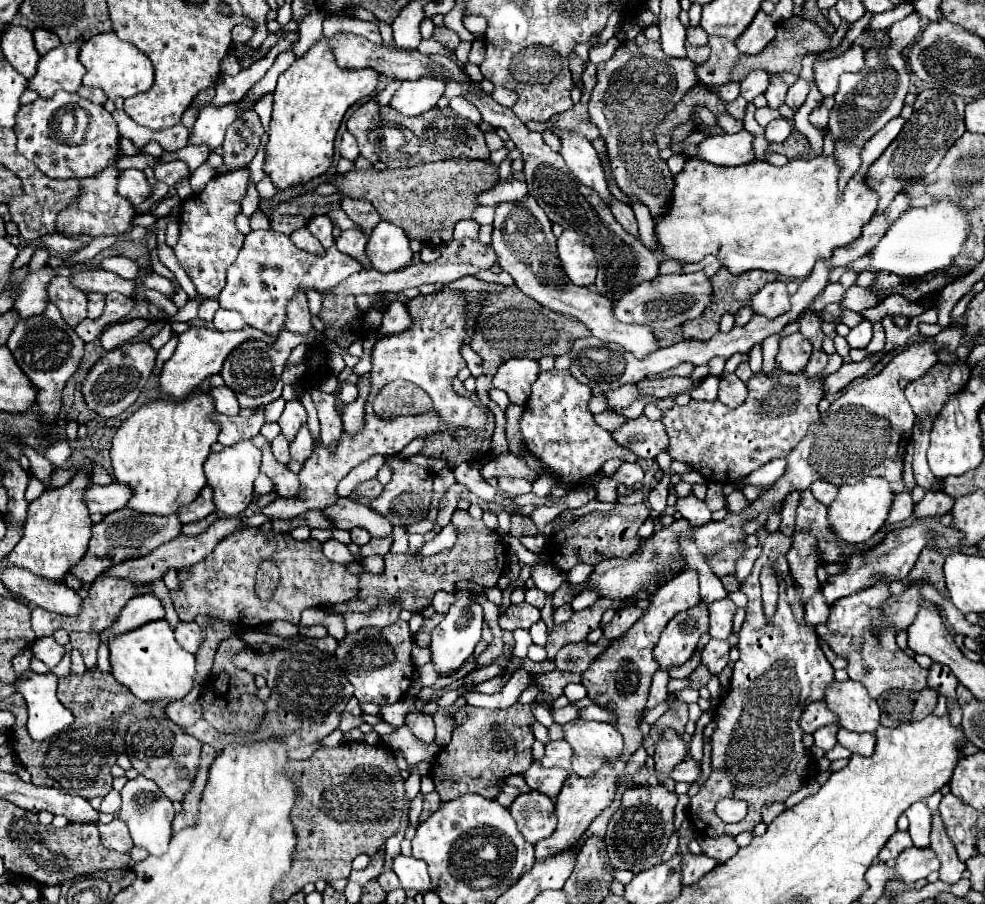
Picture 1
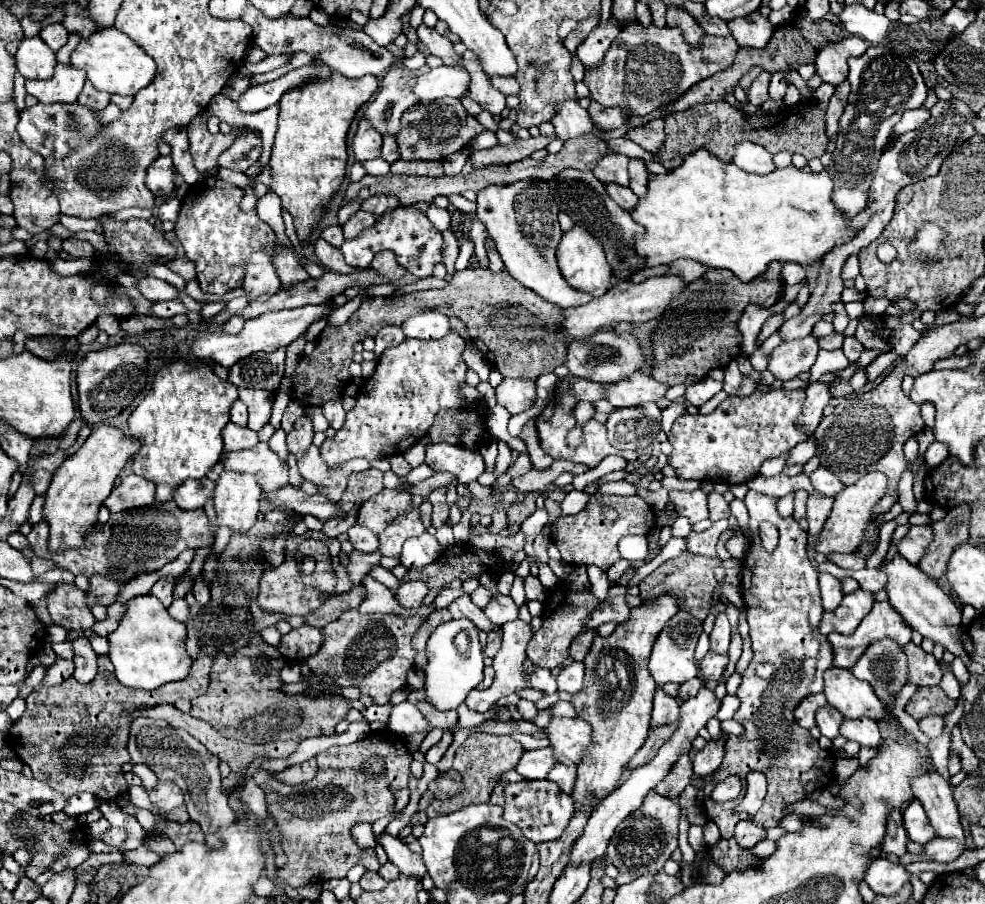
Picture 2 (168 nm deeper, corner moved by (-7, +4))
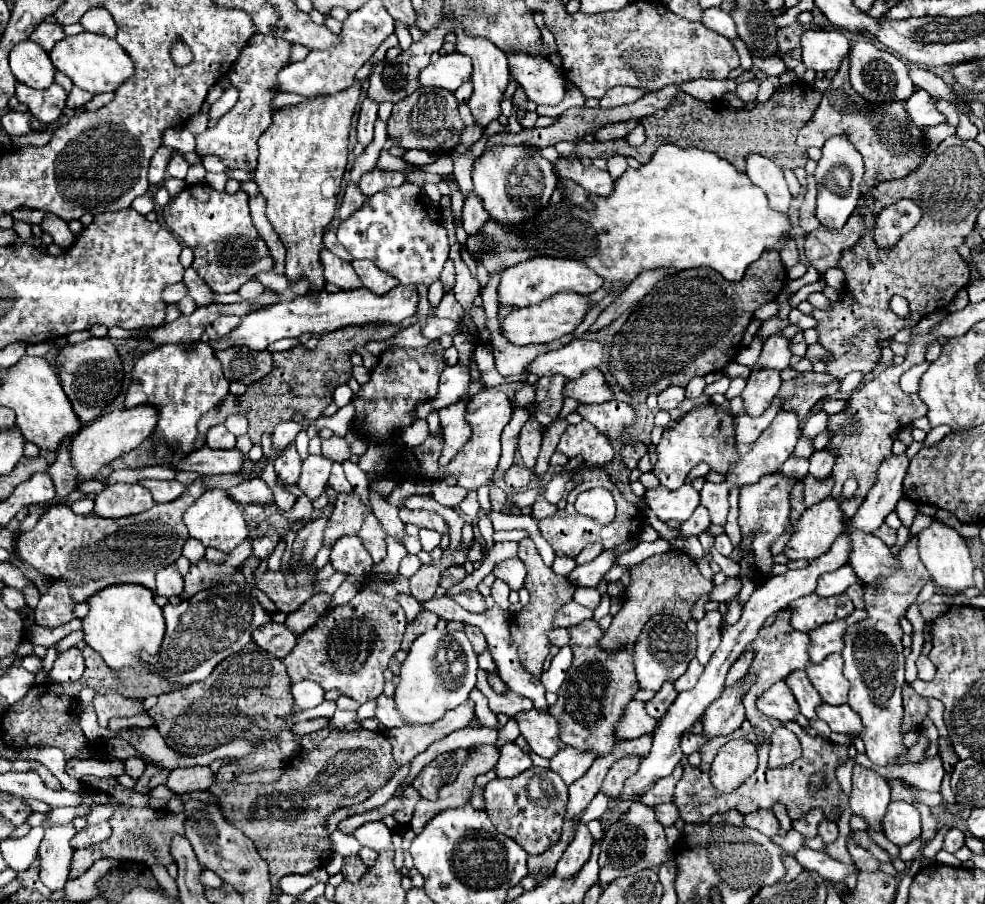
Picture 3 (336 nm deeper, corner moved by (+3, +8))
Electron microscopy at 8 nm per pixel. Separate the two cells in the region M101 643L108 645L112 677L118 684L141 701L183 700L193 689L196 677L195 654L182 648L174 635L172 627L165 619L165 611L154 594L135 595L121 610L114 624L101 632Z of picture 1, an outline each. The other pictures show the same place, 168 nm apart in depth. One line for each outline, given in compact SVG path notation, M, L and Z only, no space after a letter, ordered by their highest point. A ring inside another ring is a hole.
M154 594L135 595L121 610L114 624L101 632L101 643L108 644L111 634L124 634L139 629L140 626L155 620L165 619L165 611Z
M166 619L155 620L124 634L108 638L112 677L141 701L183 700L193 689L196 677L195 654L182 648Z

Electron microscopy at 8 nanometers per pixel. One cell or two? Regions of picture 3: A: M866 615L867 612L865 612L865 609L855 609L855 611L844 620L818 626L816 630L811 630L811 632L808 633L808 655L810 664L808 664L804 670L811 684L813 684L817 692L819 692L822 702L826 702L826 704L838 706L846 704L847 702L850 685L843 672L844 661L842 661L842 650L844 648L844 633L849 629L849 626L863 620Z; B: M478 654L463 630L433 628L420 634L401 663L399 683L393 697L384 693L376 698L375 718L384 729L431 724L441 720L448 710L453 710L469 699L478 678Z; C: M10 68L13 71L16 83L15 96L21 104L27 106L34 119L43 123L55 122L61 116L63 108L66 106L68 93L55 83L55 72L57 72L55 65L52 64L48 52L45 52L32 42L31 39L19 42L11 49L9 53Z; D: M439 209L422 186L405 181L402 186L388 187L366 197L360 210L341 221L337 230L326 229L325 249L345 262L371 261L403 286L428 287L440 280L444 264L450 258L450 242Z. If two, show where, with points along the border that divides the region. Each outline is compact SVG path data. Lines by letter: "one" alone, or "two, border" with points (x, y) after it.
A: two, border (841, 653), (830, 653), (819, 663), (810, 663)
B: two, border (392, 697), (395, 709), (404, 724)
C: two, border (18, 82), (21, 81), (37, 89), (45, 89), (54, 83)
D: two, border (336, 230), (337, 240), (354, 260)

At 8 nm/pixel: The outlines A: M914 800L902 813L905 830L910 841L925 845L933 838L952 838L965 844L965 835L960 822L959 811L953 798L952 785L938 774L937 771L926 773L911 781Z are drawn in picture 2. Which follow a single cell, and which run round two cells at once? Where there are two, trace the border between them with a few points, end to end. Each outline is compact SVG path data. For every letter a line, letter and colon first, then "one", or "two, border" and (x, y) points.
A: two, border (914, 799), (922, 805), (936, 836)

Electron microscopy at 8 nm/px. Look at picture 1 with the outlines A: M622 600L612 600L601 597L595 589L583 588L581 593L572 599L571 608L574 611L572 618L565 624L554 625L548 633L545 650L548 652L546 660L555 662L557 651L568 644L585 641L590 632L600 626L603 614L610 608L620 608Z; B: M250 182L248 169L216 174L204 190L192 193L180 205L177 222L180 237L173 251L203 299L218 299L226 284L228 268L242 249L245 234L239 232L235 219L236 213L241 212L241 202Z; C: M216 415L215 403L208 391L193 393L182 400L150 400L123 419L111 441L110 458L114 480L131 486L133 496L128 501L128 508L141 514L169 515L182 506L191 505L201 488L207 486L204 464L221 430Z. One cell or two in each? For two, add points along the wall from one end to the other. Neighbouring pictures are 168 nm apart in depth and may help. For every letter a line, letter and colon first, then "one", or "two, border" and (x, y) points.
A: two, border (601, 597), (591, 605), (574, 611)
B: one
C: one

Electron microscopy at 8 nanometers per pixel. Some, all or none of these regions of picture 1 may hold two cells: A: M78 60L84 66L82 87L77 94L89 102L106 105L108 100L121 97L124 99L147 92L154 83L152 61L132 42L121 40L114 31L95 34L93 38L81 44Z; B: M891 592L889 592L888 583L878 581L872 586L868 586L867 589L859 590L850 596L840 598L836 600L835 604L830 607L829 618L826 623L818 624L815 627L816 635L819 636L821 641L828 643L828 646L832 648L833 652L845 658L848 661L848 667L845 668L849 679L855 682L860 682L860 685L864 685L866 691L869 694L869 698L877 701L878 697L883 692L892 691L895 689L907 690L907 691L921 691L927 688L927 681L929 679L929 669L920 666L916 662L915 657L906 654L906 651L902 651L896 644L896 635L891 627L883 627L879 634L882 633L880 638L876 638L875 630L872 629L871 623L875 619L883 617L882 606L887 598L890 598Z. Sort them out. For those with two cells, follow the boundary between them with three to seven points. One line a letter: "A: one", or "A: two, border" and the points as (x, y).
A: two, border (82, 85), (99, 87), (109, 98)
B: one

